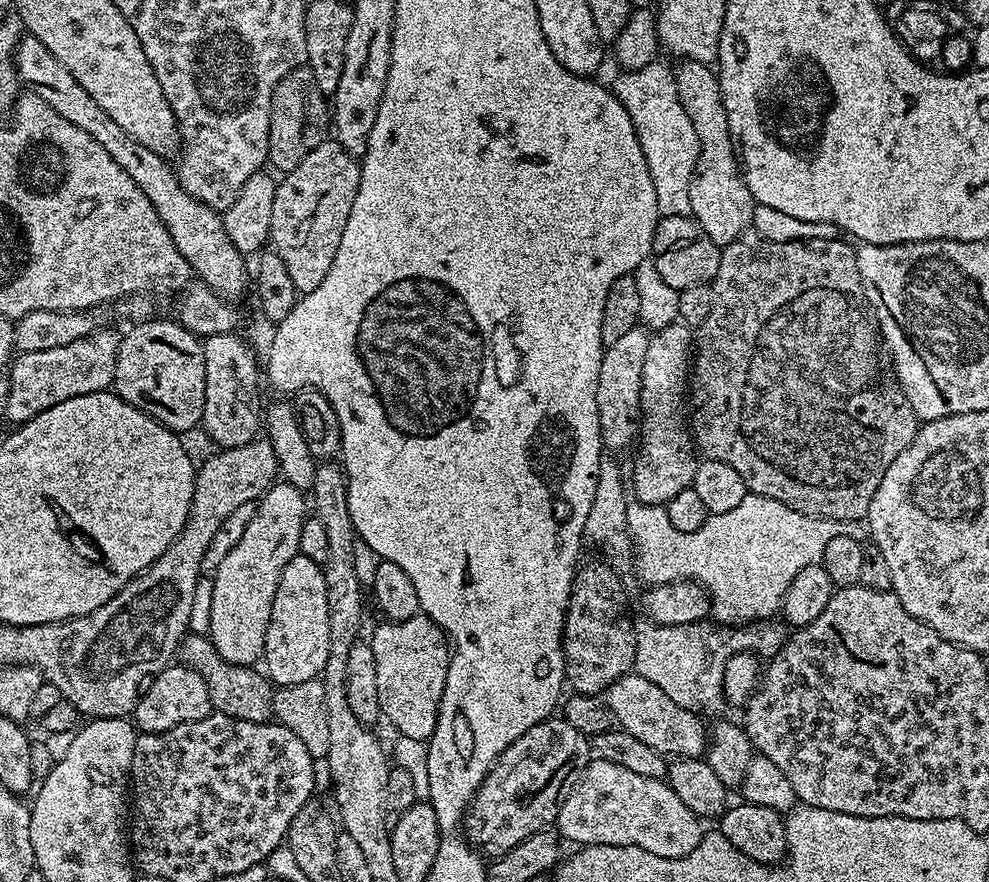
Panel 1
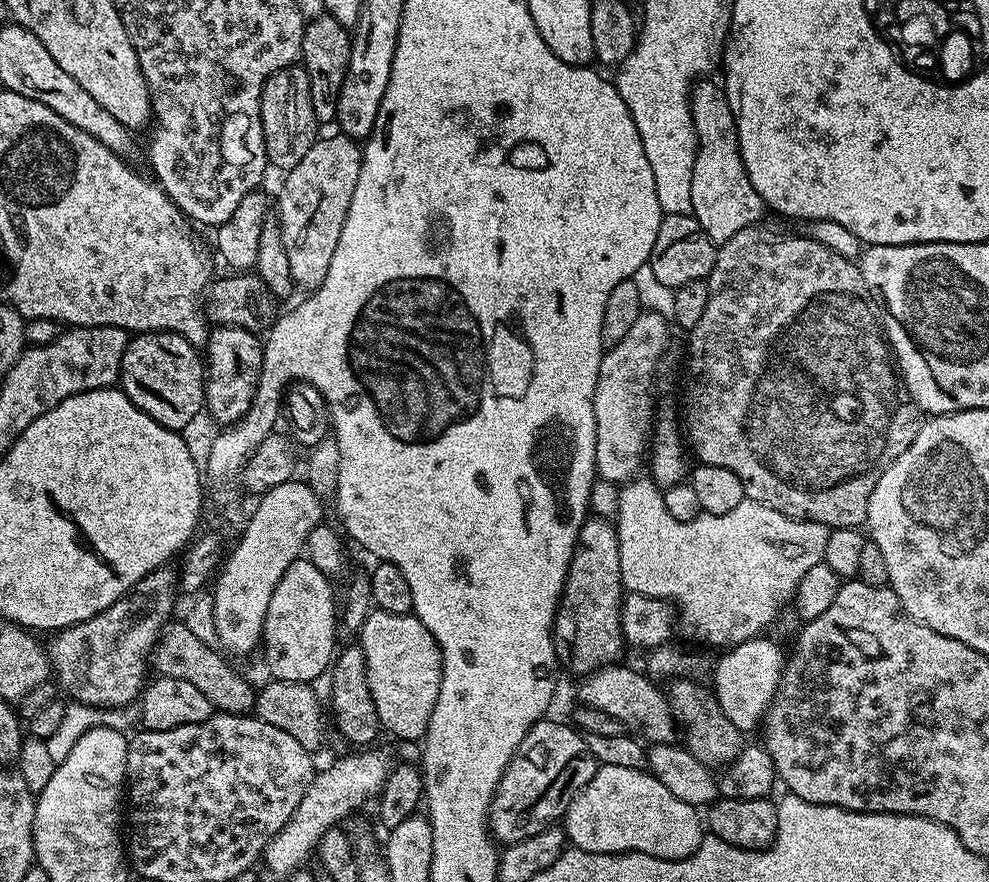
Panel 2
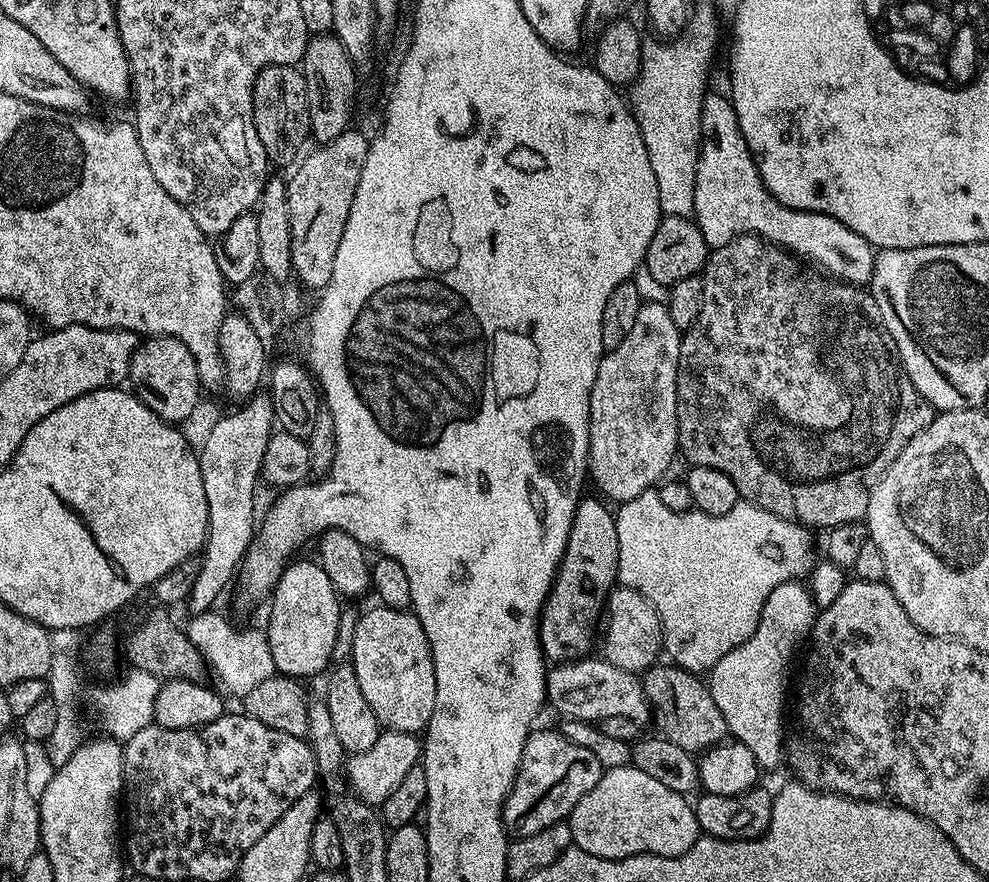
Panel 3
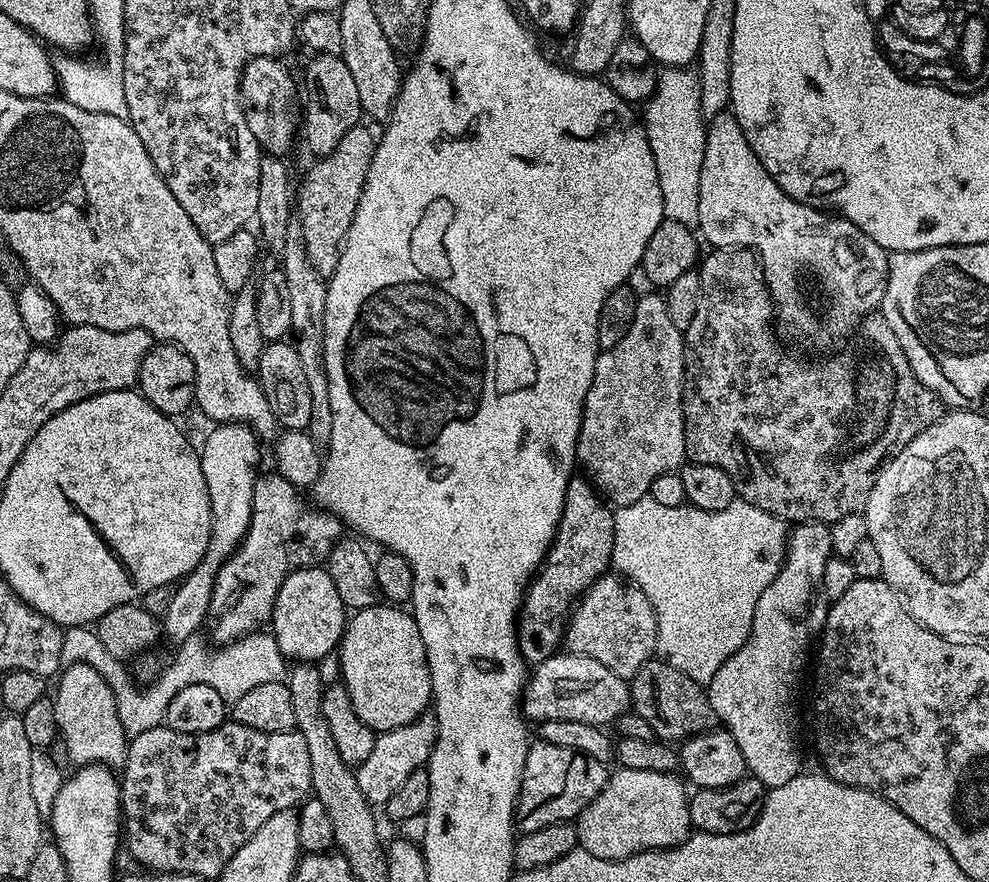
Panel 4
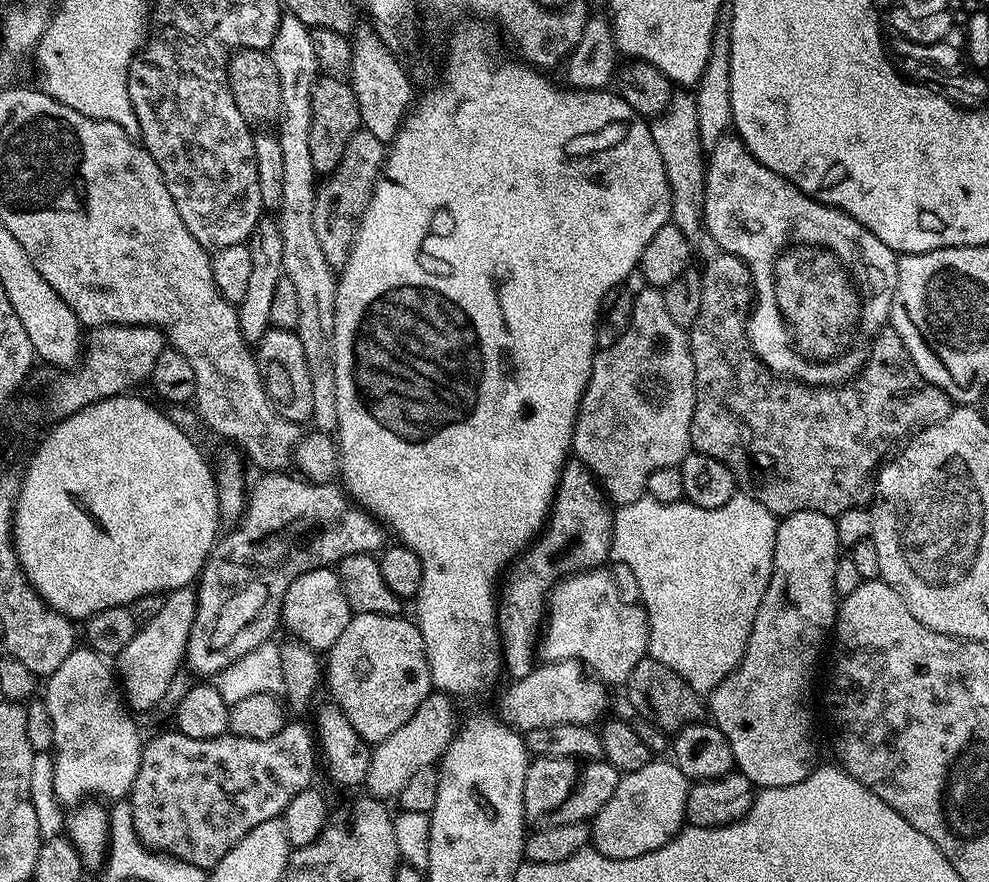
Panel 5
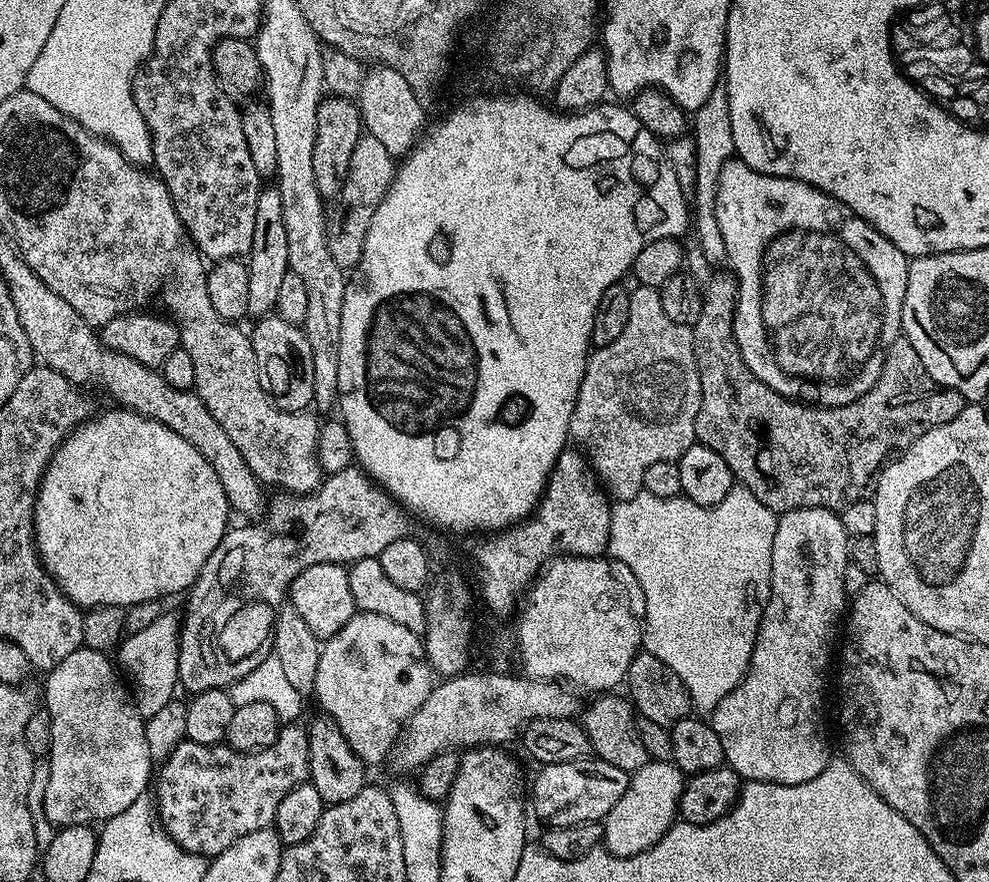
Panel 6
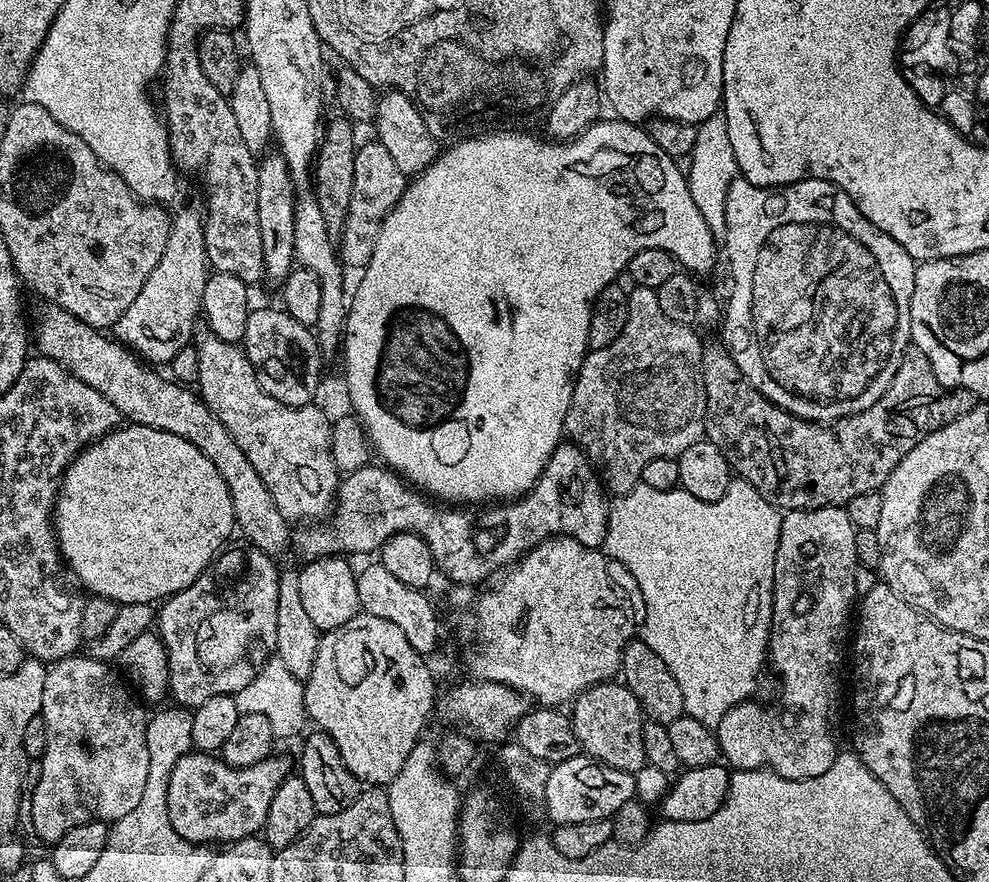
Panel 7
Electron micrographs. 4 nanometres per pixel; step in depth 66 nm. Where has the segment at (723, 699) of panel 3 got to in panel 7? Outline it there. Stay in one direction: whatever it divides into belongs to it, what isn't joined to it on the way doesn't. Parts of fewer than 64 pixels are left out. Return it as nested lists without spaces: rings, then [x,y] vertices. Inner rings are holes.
[[[843,507],[783,513],[778,554],[772,562],[772,633],[768,639],[768,660],[771,667],[772,664],[776,667],[780,679],[780,697],[769,708],[756,704],[755,699],[735,704],[714,725],[720,755],[729,769],[749,772],[762,768],[782,778],[809,780],[826,774],[834,766],[838,755],[836,727],[840,724],[840,671],[846,668],[846,641],[858,600],[854,590],[854,570],[858,563],[855,537],[856,528]]]

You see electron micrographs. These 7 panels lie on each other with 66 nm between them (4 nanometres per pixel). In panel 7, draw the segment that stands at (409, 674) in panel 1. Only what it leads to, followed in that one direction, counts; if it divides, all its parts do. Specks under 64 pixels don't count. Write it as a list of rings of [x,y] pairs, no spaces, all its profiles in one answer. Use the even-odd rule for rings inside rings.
[[[358,614],[354,618],[350,618],[350,622],[338,626],[332,632],[321,635],[318,654],[314,658],[314,670],[310,670],[307,680],[303,681],[304,705],[308,711],[308,720],[311,723],[316,723],[313,725],[332,739],[334,746],[338,746],[338,754],[342,754],[342,762],[346,762],[350,774],[357,776],[365,785],[388,785],[396,777],[398,770],[402,770],[402,762],[406,762],[406,758],[410,758],[410,750],[414,750],[414,746],[421,739],[420,731],[423,730],[428,715],[431,712],[433,715],[438,704],[436,680],[432,677],[431,670],[428,669],[428,663],[429,661],[425,657],[418,654],[418,650],[414,650],[414,646],[410,646],[410,642],[406,642],[406,634],[402,634],[402,630],[398,630],[398,626],[394,626],[394,622],[386,622],[386,618],[374,618],[373,616]]]

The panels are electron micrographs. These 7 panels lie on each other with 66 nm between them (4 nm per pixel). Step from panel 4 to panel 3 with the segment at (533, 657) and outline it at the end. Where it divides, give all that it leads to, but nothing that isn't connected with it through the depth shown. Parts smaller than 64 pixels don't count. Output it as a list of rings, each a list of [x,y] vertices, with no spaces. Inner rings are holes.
[[[581,499],[576,508],[560,569],[540,611],[540,649],[552,662],[571,662],[591,653],[592,635],[597,635],[608,594],[618,580],[616,517],[603,499],[595,499]]]

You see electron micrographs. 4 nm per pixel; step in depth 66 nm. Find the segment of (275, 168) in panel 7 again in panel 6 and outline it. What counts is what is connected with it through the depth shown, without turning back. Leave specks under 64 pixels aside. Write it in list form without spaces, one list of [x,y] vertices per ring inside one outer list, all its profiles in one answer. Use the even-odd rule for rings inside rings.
[[[275,186],[260,189],[258,210],[254,214],[254,242],[246,263],[250,274],[250,306],[248,316],[259,318],[276,312],[278,294],[288,273],[289,246],[286,239],[286,222],[282,220],[282,194]]]

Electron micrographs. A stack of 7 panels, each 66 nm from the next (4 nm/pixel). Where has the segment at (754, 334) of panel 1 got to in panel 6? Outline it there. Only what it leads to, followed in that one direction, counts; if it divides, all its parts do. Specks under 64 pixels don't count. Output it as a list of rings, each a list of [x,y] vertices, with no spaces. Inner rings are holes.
[[[716,270],[713,272],[716,273],[709,278],[708,284],[706,280],[702,288],[704,293],[702,314],[698,314],[698,322],[691,325],[694,355],[696,355],[696,365],[698,366],[698,374],[702,382],[702,402],[698,406],[696,439],[699,443],[710,446],[710,450],[722,454],[722,458],[726,461],[726,466],[730,466],[733,477],[739,483],[741,480],[744,483],[743,487],[746,491],[758,502],[766,505],[774,514],[793,512],[799,508],[830,508],[839,510],[846,507],[850,502],[858,502],[865,499],[873,491],[876,478],[884,471],[885,464],[889,463],[897,454],[905,452],[915,440],[922,438],[922,434],[926,434],[926,430],[934,430],[934,426],[942,426],[942,422],[950,422],[950,418],[958,418],[958,414],[964,408],[966,403],[964,396],[958,394],[958,390],[942,388],[939,384],[936,384],[934,378],[930,378],[930,374],[926,374],[926,366],[922,366],[922,358],[918,358],[918,350],[914,350],[914,346],[910,346],[910,342],[903,338],[895,340],[888,347],[884,357],[882,374],[878,378],[876,385],[866,394],[862,394],[862,398],[858,398],[849,404],[834,406],[833,408],[822,408],[814,404],[802,404],[799,400],[791,400],[774,390],[770,390],[770,386],[766,386],[766,382],[754,378],[752,371],[748,369],[732,333],[732,319],[734,318],[734,310],[736,309],[736,295],[738,294],[736,278],[728,270]]]

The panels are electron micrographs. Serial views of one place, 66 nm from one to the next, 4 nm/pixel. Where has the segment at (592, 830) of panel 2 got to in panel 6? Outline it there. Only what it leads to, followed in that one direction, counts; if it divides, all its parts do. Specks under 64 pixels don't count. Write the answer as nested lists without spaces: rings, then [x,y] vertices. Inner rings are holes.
[[[649,759],[642,770],[631,773],[626,792],[602,821],[602,844],[611,856],[633,856],[650,850],[677,823],[685,773],[666,760]]]

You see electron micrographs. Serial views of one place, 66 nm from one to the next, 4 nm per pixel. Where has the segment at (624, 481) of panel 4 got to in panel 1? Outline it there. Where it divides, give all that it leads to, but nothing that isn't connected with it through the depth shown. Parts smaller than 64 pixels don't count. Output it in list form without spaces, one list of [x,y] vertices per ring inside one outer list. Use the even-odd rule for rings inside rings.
[[[637,326],[634,330],[629,330],[627,334],[619,342],[614,342],[614,346],[605,348],[604,357],[602,358],[602,370],[598,370],[598,422],[600,423],[600,439],[603,447],[608,450],[616,450],[612,448],[624,448],[628,443],[637,439],[640,431],[640,399],[642,398],[642,366],[646,363],[646,350],[648,349],[648,341],[650,332],[647,327]]]

